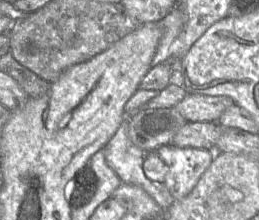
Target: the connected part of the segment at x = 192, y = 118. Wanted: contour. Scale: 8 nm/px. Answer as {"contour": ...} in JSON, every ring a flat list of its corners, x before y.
{"contour":[[187,94,174,108,187,122,217,122,233,104,230,97]]}

